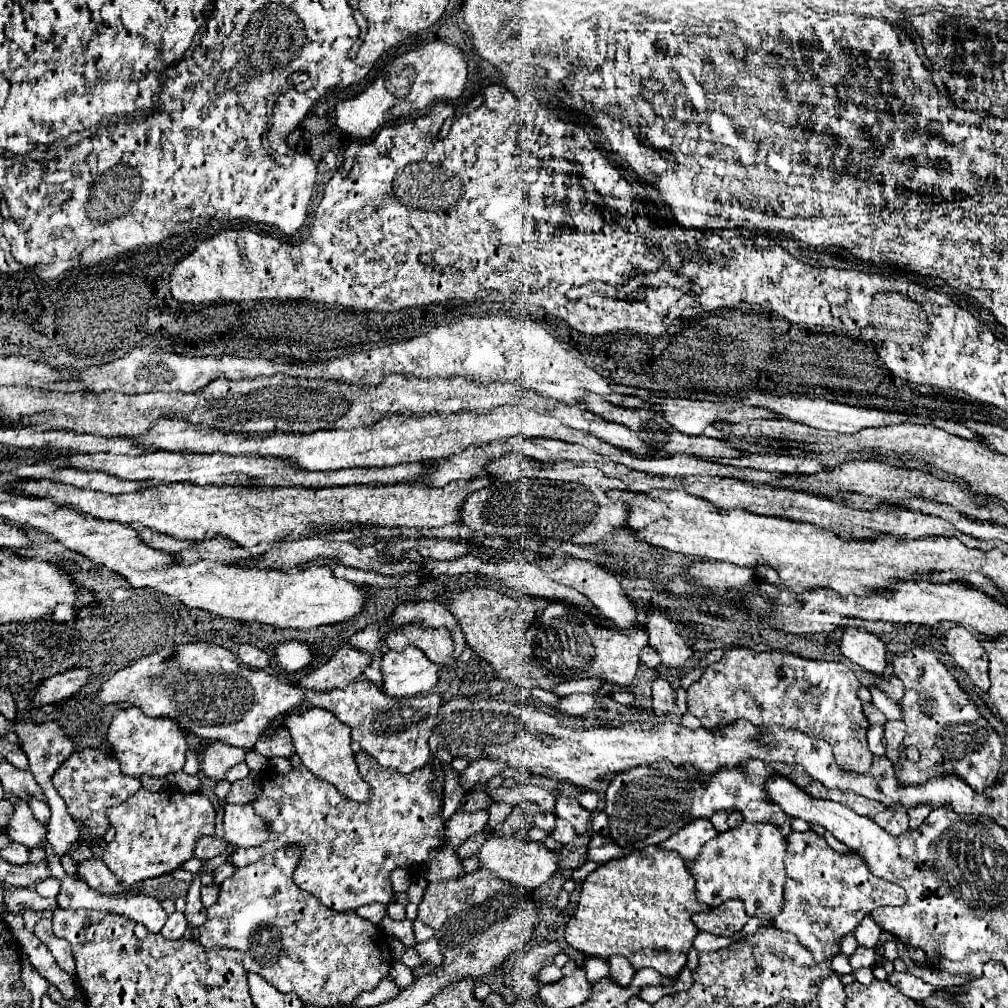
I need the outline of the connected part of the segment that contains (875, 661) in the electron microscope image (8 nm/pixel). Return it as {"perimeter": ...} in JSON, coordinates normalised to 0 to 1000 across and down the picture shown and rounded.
{"perimeter":[[[838,621],[832,645],[838,653],[866,669],[876,669],[876,665],[880,663],[878,639],[868,629],[860,627],[856,621]]]}

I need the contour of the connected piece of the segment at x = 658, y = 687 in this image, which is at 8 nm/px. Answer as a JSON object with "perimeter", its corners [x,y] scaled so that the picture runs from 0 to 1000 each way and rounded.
{"perimeter":[[[652,673],[648,677],[648,708],[660,710],[666,708],[668,702],[670,702],[670,692],[668,692],[666,679],[658,673]]]}

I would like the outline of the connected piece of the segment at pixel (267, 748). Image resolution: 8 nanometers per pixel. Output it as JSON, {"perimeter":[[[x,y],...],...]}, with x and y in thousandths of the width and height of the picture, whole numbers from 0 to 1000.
{"perimeter":[[[273,718],[269,722],[269,730],[261,730],[257,732],[257,736],[251,742],[253,746],[265,750],[265,752],[273,752],[273,750],[283,750],[287,752],[293,744],[291,744],[291,736],[289,736],[289,728],[281,718]]]}

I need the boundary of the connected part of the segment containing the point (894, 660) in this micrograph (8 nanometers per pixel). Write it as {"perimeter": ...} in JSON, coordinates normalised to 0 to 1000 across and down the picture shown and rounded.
{"perimeter":[[[916,643],[890,647],[884,651],[884,659],[886,669],[898,681],[894,698],[900,728],[896,732],[896,740],[908,740],[914,748],[912,756],[892,752],[892,757],[887,759],[891,774],[900,780],[910,780],[918,778],[924,770],[947,768],[969,786],[987,780],[993,762],[995,736],[981,716],[971,708],[969,698],[941,669],[939,661],[934,659],[928,649]]]}

